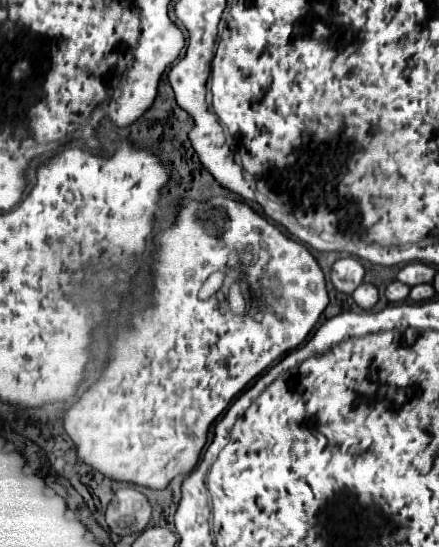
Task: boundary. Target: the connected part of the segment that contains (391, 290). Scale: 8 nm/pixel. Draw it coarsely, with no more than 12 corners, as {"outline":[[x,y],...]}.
{"outline":[[393,281],[385,289],[389,301],[405,301],[409,295],[407,285]]}

